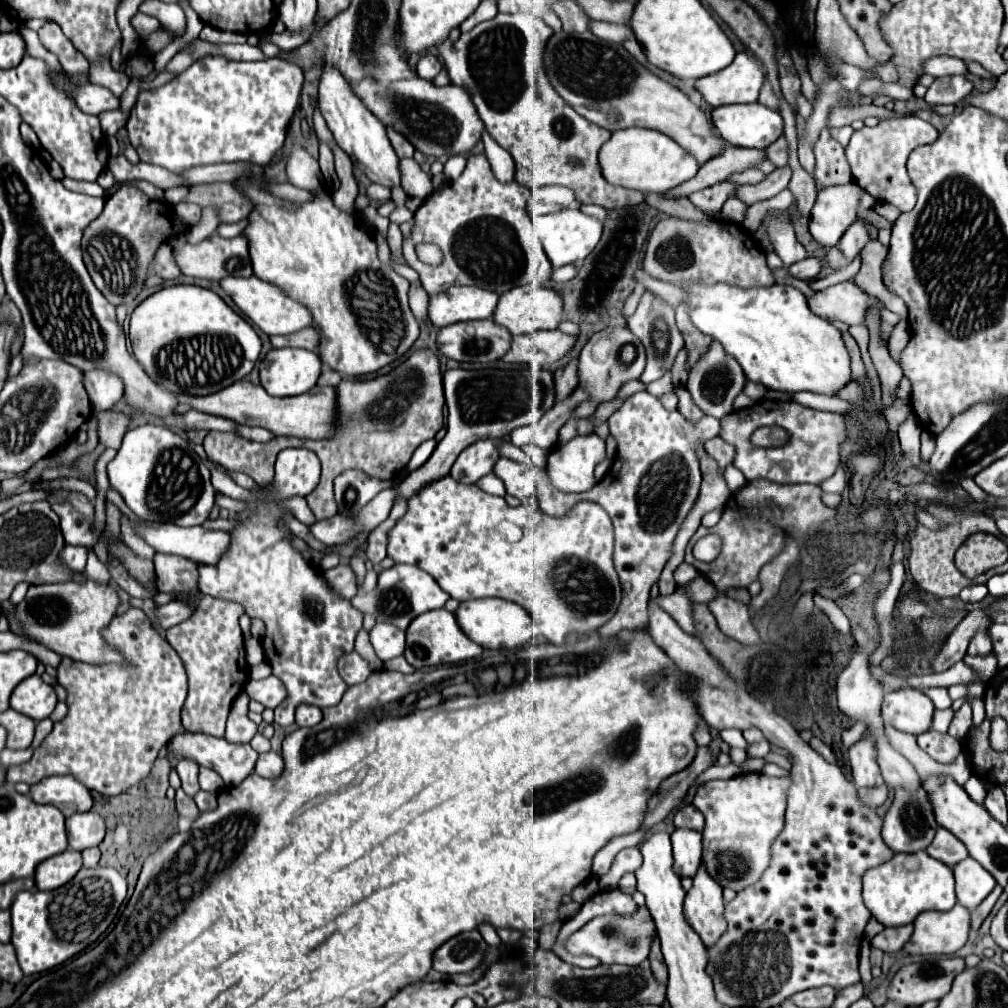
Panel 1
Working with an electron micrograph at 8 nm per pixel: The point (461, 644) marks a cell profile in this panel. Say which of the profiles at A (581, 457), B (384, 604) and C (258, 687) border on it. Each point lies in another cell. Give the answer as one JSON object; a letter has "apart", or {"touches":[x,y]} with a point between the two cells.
{"A":"apart","B":{"touches":[422,613]},"C":"apart"}

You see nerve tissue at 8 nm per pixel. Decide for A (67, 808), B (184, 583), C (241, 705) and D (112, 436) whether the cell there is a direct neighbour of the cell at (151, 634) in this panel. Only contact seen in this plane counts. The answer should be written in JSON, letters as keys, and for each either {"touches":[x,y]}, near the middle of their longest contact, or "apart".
{"A":{"touches":[65,775]},"B":"apart","C":"apart","D":"apart"}

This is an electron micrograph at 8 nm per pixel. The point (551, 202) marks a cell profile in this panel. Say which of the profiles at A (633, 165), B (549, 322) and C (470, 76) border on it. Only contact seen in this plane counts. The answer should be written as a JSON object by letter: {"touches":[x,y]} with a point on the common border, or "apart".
{"A":"apart","B":"apart","C":{"touches":[569,189]}}

